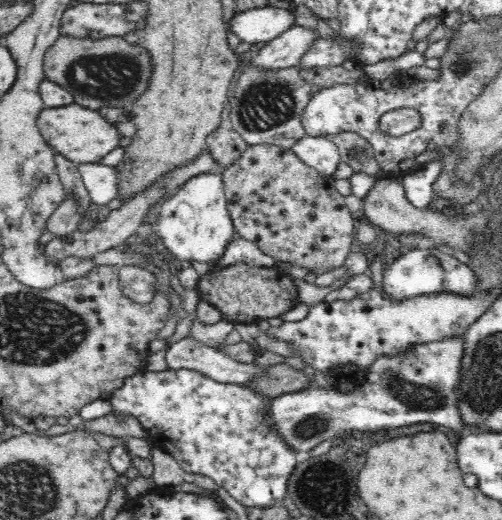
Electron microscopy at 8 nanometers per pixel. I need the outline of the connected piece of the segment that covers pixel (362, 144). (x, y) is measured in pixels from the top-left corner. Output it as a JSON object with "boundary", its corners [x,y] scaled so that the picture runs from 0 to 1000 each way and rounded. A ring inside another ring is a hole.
{"boundary":[[[703,252],[679,254],[651,262],[677,294],[677,310],[693,313],[707,331],[725,329],[747,337],[755,329],[755,315],[747,308],[747,290],[731,269]]]}

